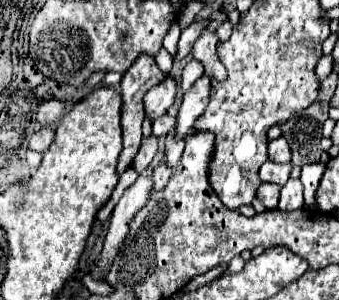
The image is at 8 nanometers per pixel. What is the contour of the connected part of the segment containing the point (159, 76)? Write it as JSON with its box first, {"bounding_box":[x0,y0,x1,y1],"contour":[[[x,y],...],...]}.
{"bounding_box":[119,57,165,175],"contour":[[[139,57],[121,79],[121,125],[123,125],[123,153],[119,157],[119,175],[133,163],[133,157],[141,145],[141,123],[143,113],[143,95],[165,81],[165,73],[155,65],[153,57]]]}

